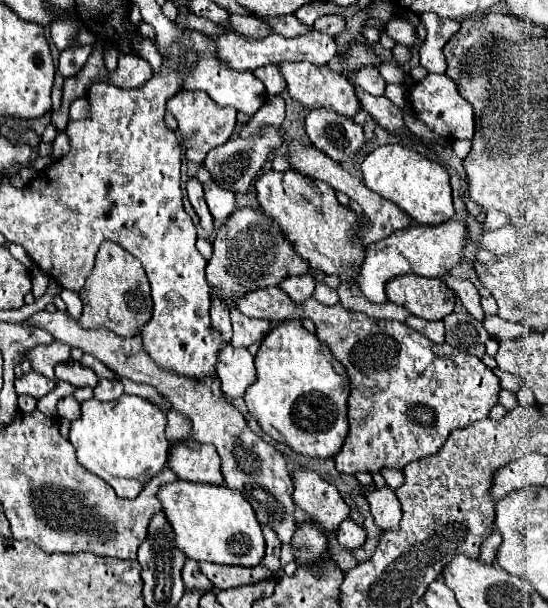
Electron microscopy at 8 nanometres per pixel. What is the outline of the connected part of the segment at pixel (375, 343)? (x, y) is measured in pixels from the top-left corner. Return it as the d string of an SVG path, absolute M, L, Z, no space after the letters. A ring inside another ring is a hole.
M278 286L260 288L244 296L238 296L236 308L244 316L276 320L276 322L286 318L310 318L316 324L320 342L326 344L330 352L336 356L336 360L346 368L346 374L350 378L350 396L348 396L350 432L346 436L340 454L334 458L338 472L356 474L356 472L378 472L382 468L404 468L414 460L436 454L452 430L466 428L476 420L486 418L490 408L498 402L500 380L492 374L490 368L482 364L480 358L470 356L462 350L454 350L450 344L434 344L424 334L410 330L410 326L402 322L388 322L374 318L374 340L366 340L372 338L372 318L368 314L348 310L342 304L322 306L314 298L310 298L306 306L294 306ZM418 406L426 406L434 412L434 422L430 426L422 426L410 416L410 410Z

